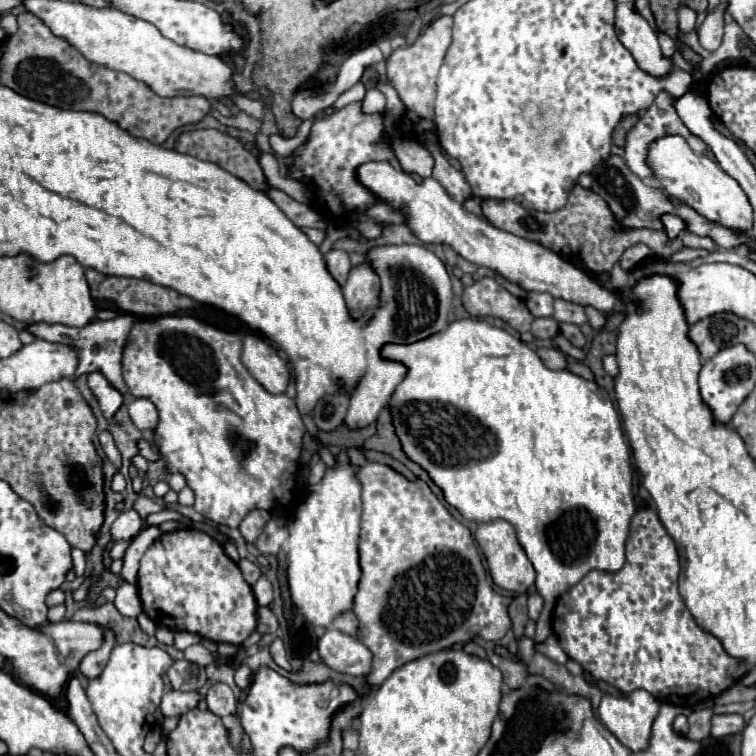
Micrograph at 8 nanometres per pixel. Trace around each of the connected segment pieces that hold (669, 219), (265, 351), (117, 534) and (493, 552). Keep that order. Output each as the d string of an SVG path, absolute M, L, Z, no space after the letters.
M663 214L663 216L661 216L661 222L663 222L663 230L665 230L665 234L667 234L669 240L675 240L675 238L677 238L681 232L685 232L685 228L687 228L685 220L681 220L681 218L675 216L675 214Z
M259 334L243 336L241 362L249 374L271 394L283 394L289 384L289 368L277 350Z
M125 510L115 520L115 524L111 528L111 536L113 536L115 542L117 540L129 540L129 538L133 538L133 536L139 534L141 526L143 526L143 518L135 510Z
M505 520L481 522L477 532L475 532L475 540L477 540L477 544L479 544L479 548L481 548L481 552L487 560L489 574L499 588L503 588L507 592L513 592L513 594L523 594L535 582L535 568L529 562L521 544L517 542L515 528L509 522L505 522Z

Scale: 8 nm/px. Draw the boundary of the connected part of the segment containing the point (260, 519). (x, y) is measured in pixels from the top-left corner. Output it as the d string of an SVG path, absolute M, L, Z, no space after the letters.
M251 510L245 518L243 518L243 522L239 524L239 532L243 534L243 538L247 540L247 542L255 542L255 538L261 534L261 530L263 530L263 526L267 524L267 520L271 518L271 512L267 512L267 510Z

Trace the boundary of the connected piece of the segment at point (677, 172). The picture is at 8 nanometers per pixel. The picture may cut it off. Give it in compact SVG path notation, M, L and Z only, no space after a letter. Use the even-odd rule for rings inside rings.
M667 134L653 140L647 148L647 166L661 182L661 190L667 192L671 198L691 206L705 218L711 218L711 222L731 226L731 230L751 230L753 210L747 194L729 174L719 168L717 162L703 154L695 154L681 136Z

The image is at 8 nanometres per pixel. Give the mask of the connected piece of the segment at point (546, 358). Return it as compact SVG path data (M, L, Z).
M539 348L537 354L539 354L539 358L543 360L543 364L545 364L547 368L551 368L551 370L563 370L563 368L567 366L563 352L557 350L557 348Z

